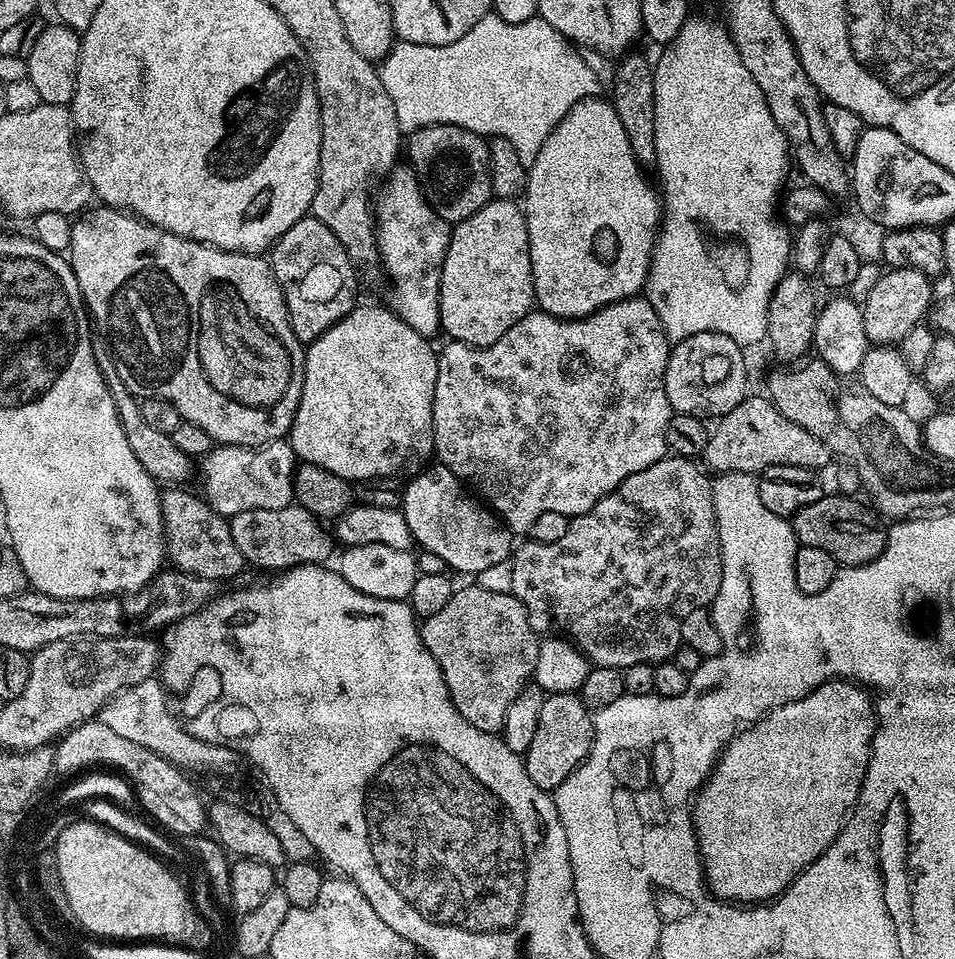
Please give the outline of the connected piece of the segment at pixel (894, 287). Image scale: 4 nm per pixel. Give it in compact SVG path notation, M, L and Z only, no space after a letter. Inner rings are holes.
M888 268L884 270L884 273L873 282L872 289L868 292L868 297L862 300L864 325L866 326L866 334L868 335L869 341L873 345L899 345L900 340L906 338L906 334L910 334L910 330L914 330L914 326L921 323L929 315L934 303L932 284L933 281L925 272L919 272L913 268Z

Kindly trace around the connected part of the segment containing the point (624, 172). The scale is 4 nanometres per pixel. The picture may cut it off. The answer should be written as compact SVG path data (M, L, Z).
M587 96L582 102L574 105L566 114L566 118L562 118L562 122L558 122L558 126L548 135L542 150L538 150L538 158L534 158L534 162L527 169L528 182L522 193L522 207L530 242L530 266L532 267L532 281L536 295L535 307L541 312L563 320L580 320L583 316L589 316L598 309L606 307L607 304L641 295L644 292L644 283L648 281L648 267L652 261L656 238L660 234L662 200L654 184L654 189L652 189L651 182L640 173L643 172L642 165L636 160L634 150L630 148L630 138L626 138L626 130L622 130L622 122L614 110L611 99Z

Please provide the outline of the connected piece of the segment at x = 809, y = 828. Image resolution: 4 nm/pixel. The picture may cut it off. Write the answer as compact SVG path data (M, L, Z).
M848 678L828 680L818 686L806 698L798 698L773 712L765 714L743 730L737 731L736 736L728 743L720 754L711 776L704 781L694 800L692 824L696 827L696 844L700 848L700 858L704 861L704 878L709 892L718 900L727 900L741 906L755 906L771 902L782 895L816 859L828 849L844 829L844 822L852 815L860 799L860 791L866 778L868 763L872 757L872 739L876 733L878 717L874 696L867 687L861 686Z

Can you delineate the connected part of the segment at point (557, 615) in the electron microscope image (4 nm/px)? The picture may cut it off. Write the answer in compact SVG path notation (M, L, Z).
M669 454L664 456L654 466L646 466L646 470L638 470L638 474L630 474L626 482L622 482L606 498L598 501L589 512L580 516L573 516L568 521L565 536L559 542L537 544L527 542L515 549L511 554L514 582L511 593L526 606L526 614L530 618L530 626L537 634L563 634L571 640L580 653L585 656L589 665L597 668L625 669L639 664L653 666L671 661L680 647L680 620L690 614L690 610L708 608L718 594L718 586L722 586L722 554L720 553L720 539L714 518L714 498L712 497L712 480L709 473L695 459L686 456Z

